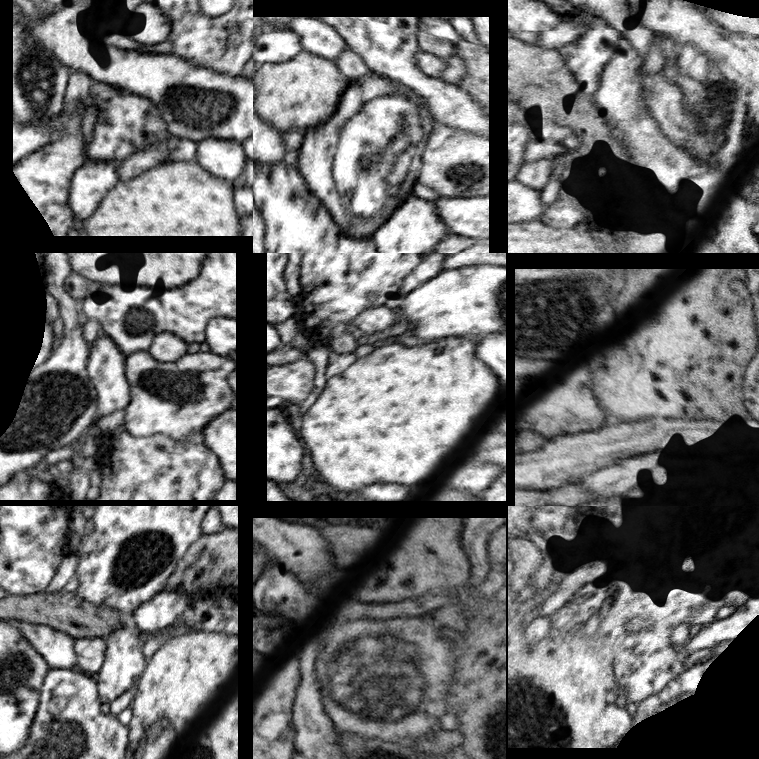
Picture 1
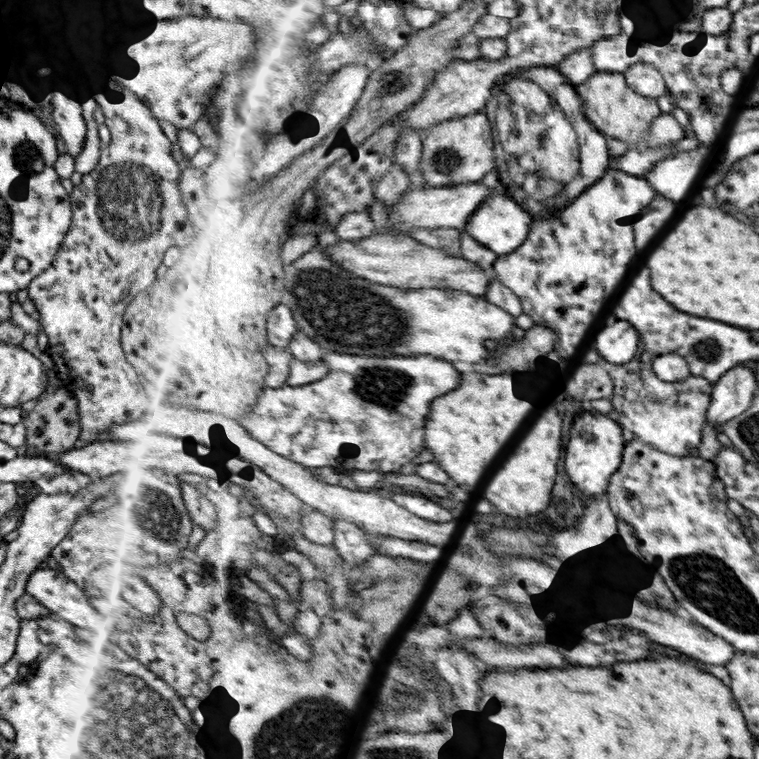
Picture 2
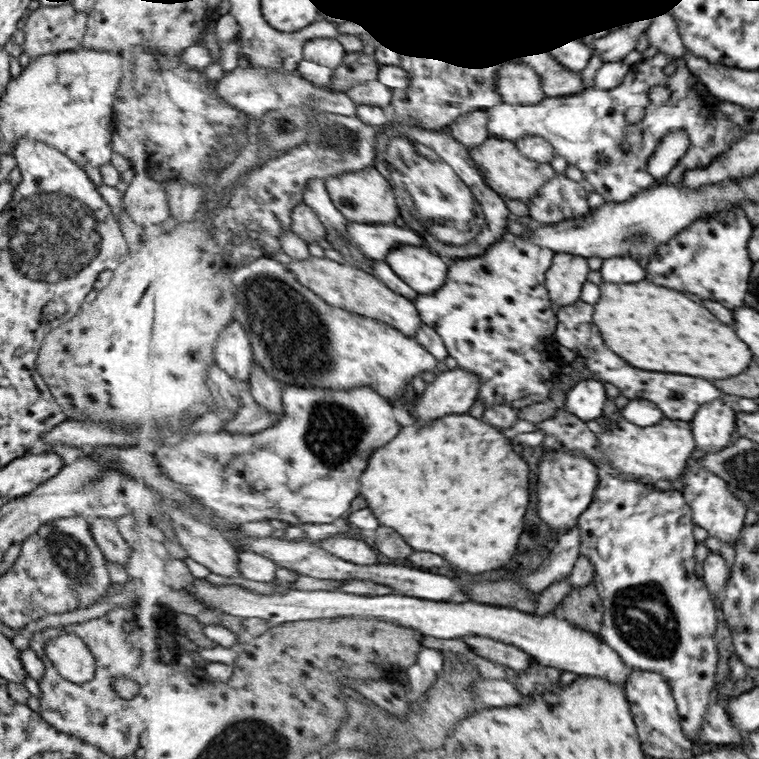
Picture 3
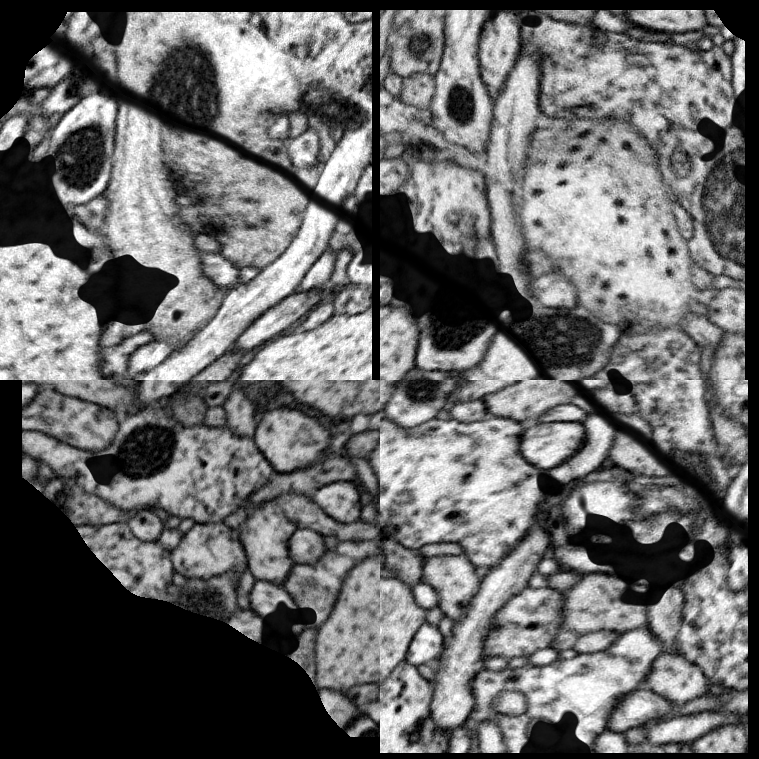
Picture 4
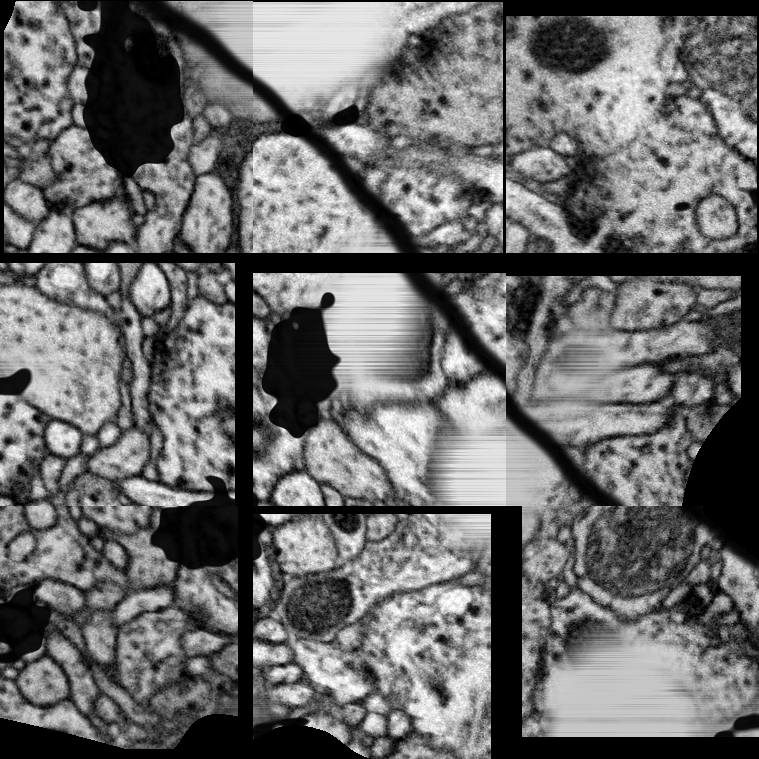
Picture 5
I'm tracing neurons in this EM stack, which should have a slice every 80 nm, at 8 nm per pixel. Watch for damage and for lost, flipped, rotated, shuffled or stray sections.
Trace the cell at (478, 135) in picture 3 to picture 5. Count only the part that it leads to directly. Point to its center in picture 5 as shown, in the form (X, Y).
(142, 599)

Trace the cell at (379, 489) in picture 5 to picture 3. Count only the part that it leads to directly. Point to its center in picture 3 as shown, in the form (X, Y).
(351, 288)

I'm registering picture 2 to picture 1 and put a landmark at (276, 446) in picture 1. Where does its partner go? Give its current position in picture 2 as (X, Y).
(586, 466)

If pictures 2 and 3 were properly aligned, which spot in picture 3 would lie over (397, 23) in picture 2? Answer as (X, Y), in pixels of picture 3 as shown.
(282, 72)

